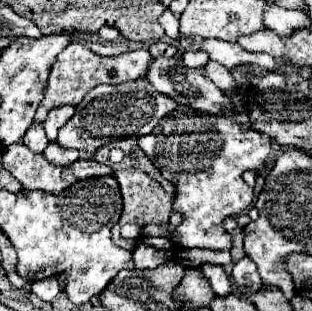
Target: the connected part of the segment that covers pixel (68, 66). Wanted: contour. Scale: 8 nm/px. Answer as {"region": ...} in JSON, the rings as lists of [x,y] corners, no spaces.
{"region":[[[71,42],[65,50],[61,50],[61,54],[57,56],[57,60],[51,68],[44,98],[37,108],[37,122],[43,122],[51,108],[65,106],[65,104],[77,106],[85,98],[85,94],[99,84],[123,84],[123,82],[147,78],[149,60],[151,60],[149,50],[135,50],[135,52],[125,52],[119,56],[105,58],[105,56],[99,56],[99,54],[87,50],[81,44]]]}

